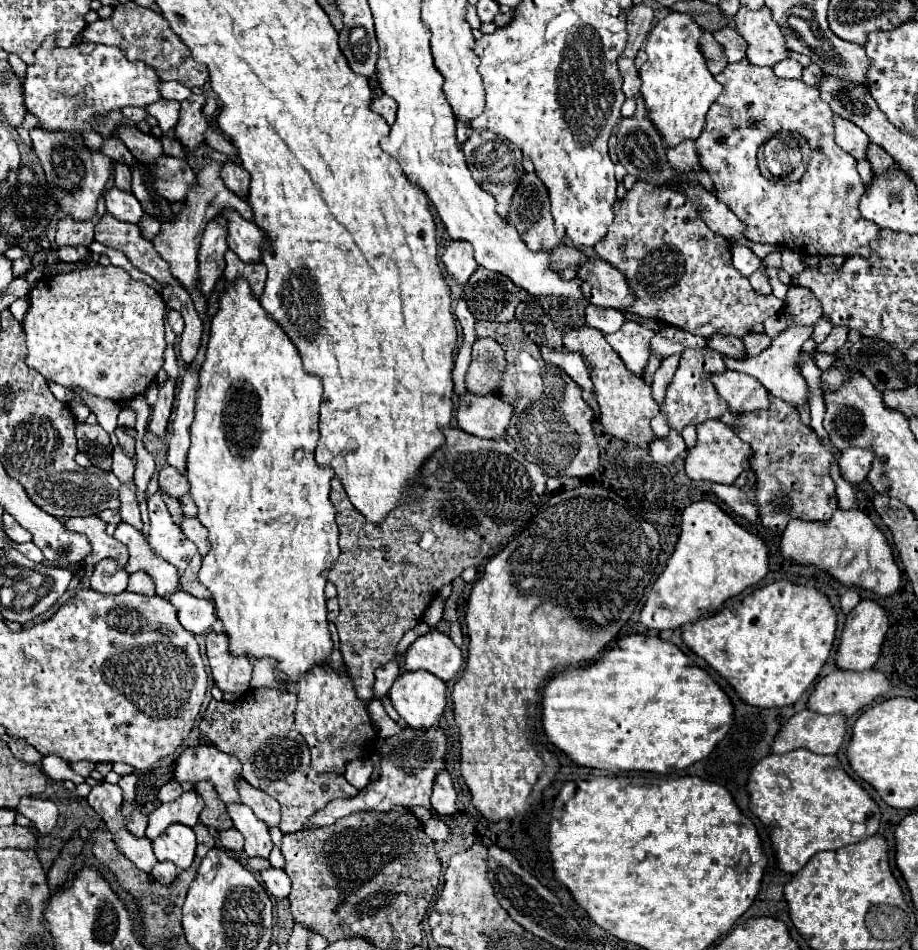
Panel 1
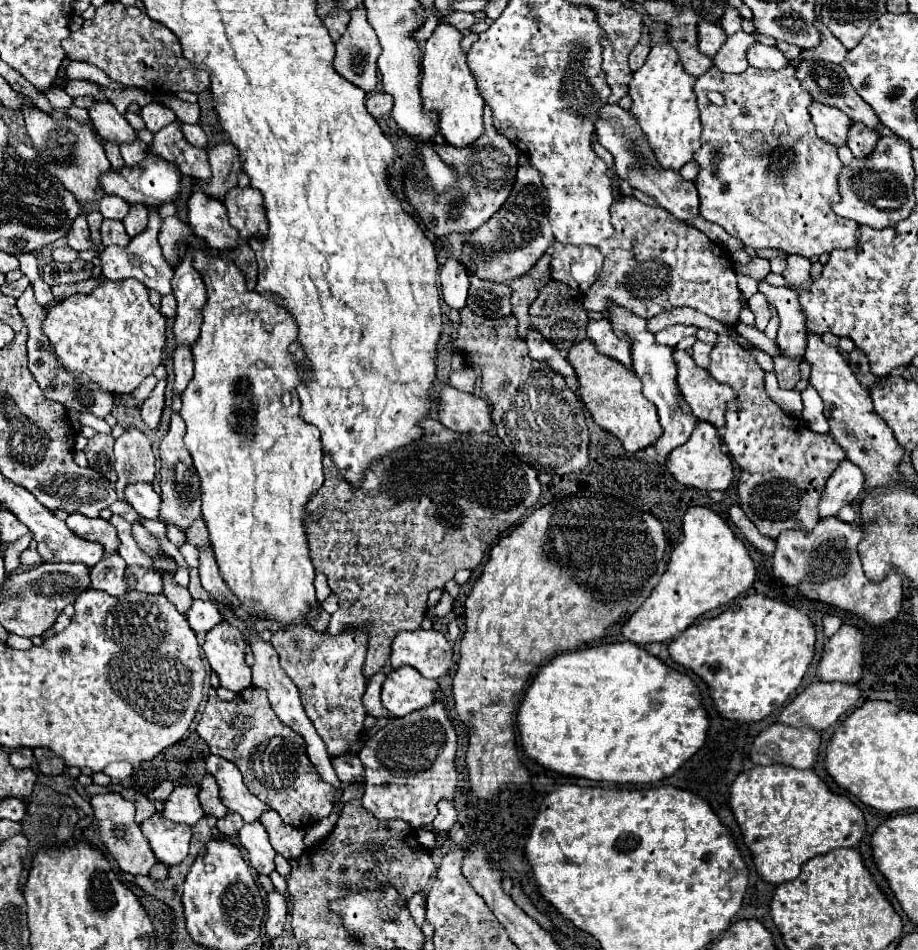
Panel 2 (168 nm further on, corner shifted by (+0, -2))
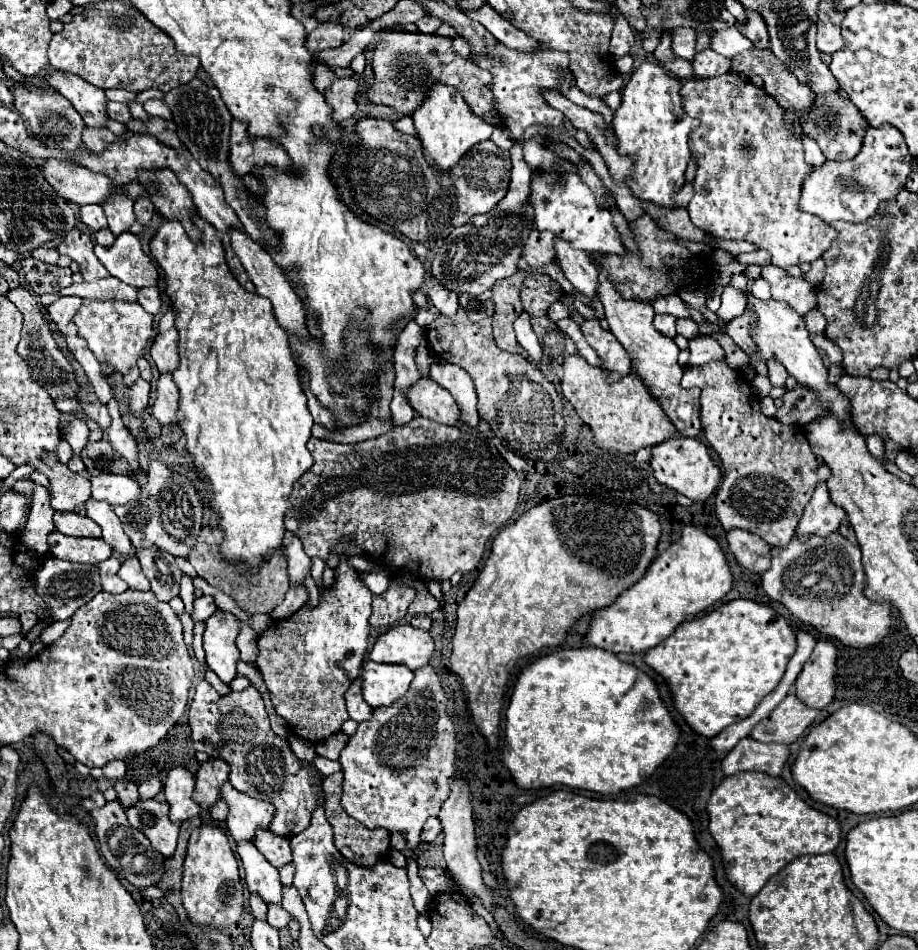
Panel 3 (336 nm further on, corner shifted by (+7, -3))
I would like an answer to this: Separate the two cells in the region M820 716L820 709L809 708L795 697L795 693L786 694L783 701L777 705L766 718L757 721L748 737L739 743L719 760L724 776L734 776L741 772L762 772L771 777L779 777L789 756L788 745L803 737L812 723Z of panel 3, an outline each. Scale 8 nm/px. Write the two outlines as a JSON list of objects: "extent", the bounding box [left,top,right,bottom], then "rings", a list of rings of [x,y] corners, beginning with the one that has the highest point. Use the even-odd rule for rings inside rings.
[{"extent":[748,692,820,744],"rings":[[[792,692],[786,694],[783,701],[766,718],[757,721],[748,737],[762,743],[793,744],[797,739],[803,737],[809,728],[813,727],[812,723],[818,716],[820,716],[820,709],[805,706],[801,700],[795,697],[795,693]]]},{"extent":[719,737,789,777],"rings":[[[745,737],[719,760],[724,776],[741,772],[762,772],[779,777],[789,756],[788,745],[762,743]]]}]

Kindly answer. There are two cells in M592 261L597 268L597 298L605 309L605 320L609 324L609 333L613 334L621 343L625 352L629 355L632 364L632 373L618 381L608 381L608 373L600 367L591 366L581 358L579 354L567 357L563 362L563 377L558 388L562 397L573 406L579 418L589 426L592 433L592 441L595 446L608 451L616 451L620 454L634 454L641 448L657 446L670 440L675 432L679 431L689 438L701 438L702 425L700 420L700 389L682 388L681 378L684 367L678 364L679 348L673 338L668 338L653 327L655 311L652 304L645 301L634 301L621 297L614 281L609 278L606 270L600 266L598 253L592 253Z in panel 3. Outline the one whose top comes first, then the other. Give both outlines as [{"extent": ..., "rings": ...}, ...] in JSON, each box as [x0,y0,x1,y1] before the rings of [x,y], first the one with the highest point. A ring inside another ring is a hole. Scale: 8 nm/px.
[{"extent":[592,253,702,438],"rings":[[[592,253],[592,261],[597,268],[597,298],[605,309],[605,320],[609,324],[609,333],[613,334],[629,355],[632,371],[643,382],[649,395],[659,403],[666,417],[674,424],[683,436],[701,438],[702,425],[700,420],[700,389],[682,388],[681,378],[684,367],[678,364],[679,348],[673,338],[668,338],[653,327],[655,311],[652,304],[645,301],[634,301],[621,297],[614,281],[609,278],[606,270],[600,266],[598,253]]]},{"extent":[558,354,678,454],"rings":[[[579,354],[563,362],[563,377],[558,388],[562,397],[573,406],[579,418],[589,426],[595,446],[620,454],[634,454],[641,448],[657,446],[670,440],[678,430],[665,412],[647,392],[643,382],[632,372],[618,381],[608,381],[608,373],[591,366]]]}]

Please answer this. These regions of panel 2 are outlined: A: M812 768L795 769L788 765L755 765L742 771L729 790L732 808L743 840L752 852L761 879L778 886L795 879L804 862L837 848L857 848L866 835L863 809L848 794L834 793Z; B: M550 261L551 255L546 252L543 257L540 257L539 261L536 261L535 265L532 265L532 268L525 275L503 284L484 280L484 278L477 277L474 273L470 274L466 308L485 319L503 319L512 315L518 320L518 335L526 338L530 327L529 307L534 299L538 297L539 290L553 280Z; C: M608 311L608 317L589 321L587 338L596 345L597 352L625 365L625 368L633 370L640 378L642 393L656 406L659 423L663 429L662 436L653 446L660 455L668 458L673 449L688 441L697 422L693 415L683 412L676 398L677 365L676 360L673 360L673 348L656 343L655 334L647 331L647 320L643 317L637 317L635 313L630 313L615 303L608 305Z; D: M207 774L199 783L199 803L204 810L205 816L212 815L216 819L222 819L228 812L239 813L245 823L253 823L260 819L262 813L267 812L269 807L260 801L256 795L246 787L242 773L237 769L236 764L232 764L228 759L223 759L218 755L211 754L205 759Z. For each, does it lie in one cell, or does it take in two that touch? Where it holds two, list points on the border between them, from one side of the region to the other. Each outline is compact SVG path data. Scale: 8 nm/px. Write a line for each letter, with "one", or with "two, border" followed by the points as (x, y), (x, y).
A: one
B: two, border (508, 283), (511, 293), (511, 314)
C: two, border (608, 317), (616, 333), (624, 333), (631, 339), (629, 351), (633, 369)
D: two, border (207, 774), (209, 773), (217, 782), (219, 799), (229, 811)

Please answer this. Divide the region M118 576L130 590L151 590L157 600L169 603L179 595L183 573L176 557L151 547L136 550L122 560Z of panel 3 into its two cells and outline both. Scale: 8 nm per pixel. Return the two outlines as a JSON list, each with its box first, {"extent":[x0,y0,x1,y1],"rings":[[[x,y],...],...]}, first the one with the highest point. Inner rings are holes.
[{"extent":[135,547,183,603],"rings":[[[154,547],[136,550],[135,555],[157,600],[169,603],[179,595],[183,573],[176,557]]]},{"extent":[118,554,150,590],"rings":[[[131,554],[129,557],[122,560],[120,570],[118,570],[118,576],[128,584],[130,590],[150,590],[147,577],[143,574],[139,559],[135,554]]]}]

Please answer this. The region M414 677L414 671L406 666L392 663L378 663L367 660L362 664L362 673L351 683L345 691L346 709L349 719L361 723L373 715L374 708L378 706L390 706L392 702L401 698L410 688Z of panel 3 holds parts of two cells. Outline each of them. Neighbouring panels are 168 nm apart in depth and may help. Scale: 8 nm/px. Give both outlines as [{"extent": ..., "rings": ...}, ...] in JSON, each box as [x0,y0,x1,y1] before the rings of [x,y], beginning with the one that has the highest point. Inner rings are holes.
[{"extent":[362,660,414,708],"rings":[[[367,660],[362,664],[362,697],[371,708],[390,706],[410,688],[414,671],[406,666]]]},{"extent":[345,677,373,723],"rings":[[[357,677],[351,686],[345,691],[346,709],[349,719],[361,723],[373,715],[373,708],[363,700],[362,697],[362,678]]]}]

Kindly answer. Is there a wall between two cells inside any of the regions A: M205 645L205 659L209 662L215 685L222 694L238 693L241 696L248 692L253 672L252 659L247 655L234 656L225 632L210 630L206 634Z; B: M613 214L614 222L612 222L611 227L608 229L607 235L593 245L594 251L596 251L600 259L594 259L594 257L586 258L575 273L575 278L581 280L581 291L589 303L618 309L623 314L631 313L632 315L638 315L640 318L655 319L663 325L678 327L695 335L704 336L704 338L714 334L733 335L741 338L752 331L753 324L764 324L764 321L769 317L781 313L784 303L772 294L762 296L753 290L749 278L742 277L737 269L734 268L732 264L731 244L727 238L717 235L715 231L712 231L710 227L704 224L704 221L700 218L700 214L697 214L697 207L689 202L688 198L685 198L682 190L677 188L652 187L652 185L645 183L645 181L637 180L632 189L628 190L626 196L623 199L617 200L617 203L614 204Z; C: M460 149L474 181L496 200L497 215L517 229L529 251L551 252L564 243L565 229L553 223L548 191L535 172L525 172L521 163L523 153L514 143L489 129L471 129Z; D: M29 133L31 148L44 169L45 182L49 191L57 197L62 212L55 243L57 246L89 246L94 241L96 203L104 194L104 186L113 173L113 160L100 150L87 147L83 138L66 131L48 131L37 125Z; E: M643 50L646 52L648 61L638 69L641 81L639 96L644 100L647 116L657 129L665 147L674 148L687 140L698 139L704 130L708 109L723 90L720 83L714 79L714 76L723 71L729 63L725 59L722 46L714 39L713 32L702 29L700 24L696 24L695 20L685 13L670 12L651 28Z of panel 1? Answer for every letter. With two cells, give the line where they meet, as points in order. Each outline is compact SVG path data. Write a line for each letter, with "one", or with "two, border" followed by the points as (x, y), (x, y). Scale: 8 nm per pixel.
A: one
B: two, border (600, 259), (608, 262), (625, 278), (631, 293), (635, 297), (635, 300), (622, 311)
C: two, border (525, 172), (519, 178), (505, 218)
D: two, border (62, 215), (70, 215), (79, 220), (95, 218)
E: two, border (702, 29), (697, 40), (699, 51), (703, 56), (707, 70), (713, 76)

